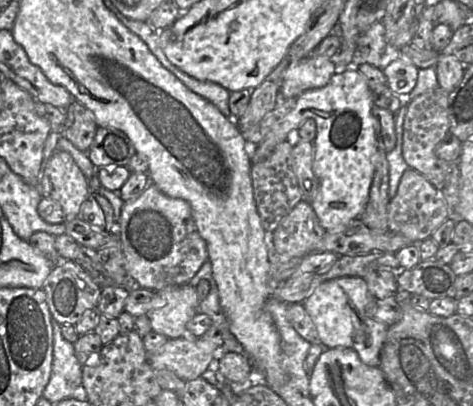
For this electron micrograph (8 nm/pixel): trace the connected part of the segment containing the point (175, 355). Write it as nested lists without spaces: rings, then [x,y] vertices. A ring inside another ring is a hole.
[[[184,336],[169,339],[162,347],[148,354],[151,367],[156,370],[167,369],[185,381],[194,380],[205,372],[213,359],[196,345],[196,338]]]

